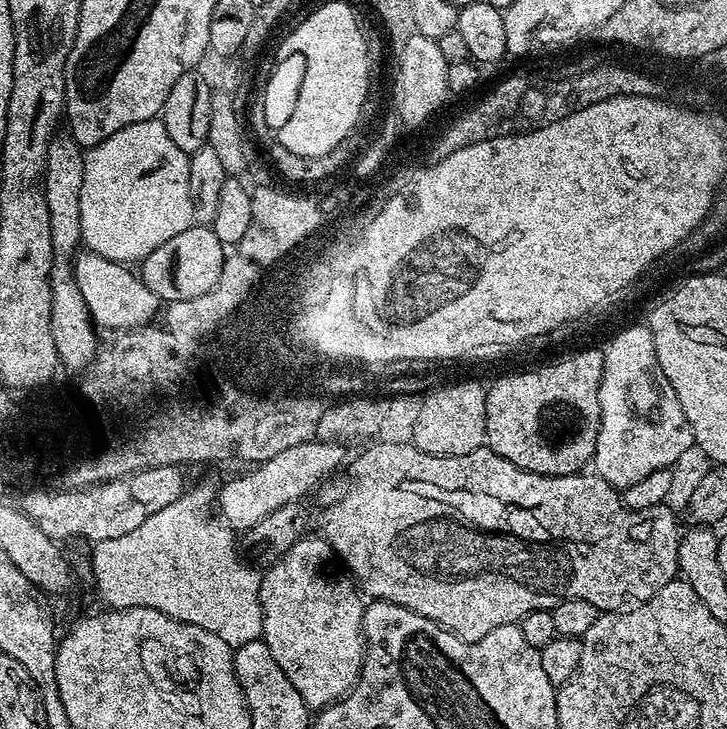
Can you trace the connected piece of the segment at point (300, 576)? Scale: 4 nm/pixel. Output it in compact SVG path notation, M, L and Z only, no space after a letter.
M319 535L309 540L296 538L277 564L263 569L260 578L263 642L274 654L274 662L282 666L282 674L294 682L294 690L302 694L310 710L328 708L343 700L351 692L364 665L364 609L365 597L359 587L342 571L327 540Z

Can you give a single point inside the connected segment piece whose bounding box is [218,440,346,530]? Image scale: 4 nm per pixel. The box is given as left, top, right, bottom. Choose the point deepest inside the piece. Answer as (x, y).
(276, 483)

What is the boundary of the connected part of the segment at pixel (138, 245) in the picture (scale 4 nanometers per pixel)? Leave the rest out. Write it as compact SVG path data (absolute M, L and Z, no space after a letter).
M163 119L136 122L110 134L106 142L84 152L86 175L82 177L82 241L89 252L107 260L139 262L149 256L162 242L182 234L192 227L192 203L190 202L189 153L178 150L166 134Z

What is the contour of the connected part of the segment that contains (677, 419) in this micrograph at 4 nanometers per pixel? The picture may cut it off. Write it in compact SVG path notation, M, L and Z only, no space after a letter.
M640 322L622 329L608 345L603 345L602 351L604 373L600 383L600 433L596 443L594 472L613 488L623 490L634 486L634 482L642 482L642 478L654 474L654 470L676 466L687 454L688 447L693 447L694 441L690 422L686 414L682 414L678 394L674 394L674 386L670 386L666 374L662 374L662 366L658 366L654 338L647 323Z

